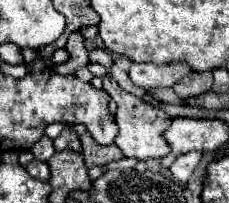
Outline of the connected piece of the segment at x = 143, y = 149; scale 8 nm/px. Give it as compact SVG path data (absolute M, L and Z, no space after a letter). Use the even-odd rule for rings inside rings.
M110 77L102 79L106 85L106 91L110 97L116 101L118 111L116 111L116 123L120 127L120 133L116 137L116 145L122 149L126 157L136 157L136 159L150 159L150 157L166 157L172 149L168 141L164 139L164 131L170 127L170 115L166 115L162 109L154 109L148 103L144 103L140 97L126 93L124 89L118 87Z

